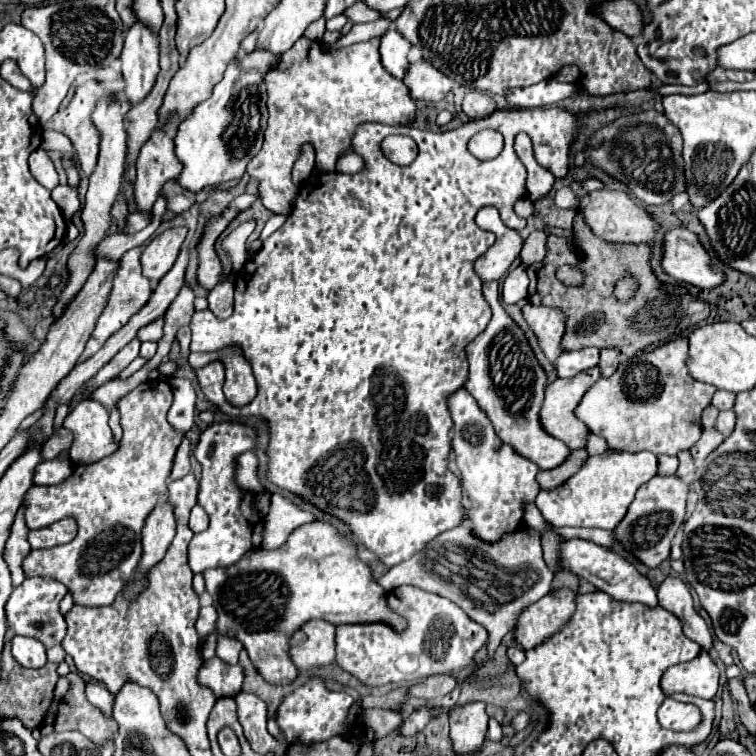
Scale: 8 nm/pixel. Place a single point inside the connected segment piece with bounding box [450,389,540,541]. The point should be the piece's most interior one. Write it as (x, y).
(501, 481)

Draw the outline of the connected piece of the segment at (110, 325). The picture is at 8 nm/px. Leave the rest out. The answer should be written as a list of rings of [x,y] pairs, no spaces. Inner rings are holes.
[[[134,247],[134,249],[130,249],[128,253],[124,253],[122,259],[120,259],[120,267],[118,267],[118,273],[114,275],[114,289],[112,289],[112,293],[110,293],[108,305],[106,305],[102,317],[98,319],[98,325],[96,325],[96,329],[94,329],[94,333],[92,333],[92,337],[90,337],[88,345],[86,345],[86,349],[84,349],[82,357],[80,357],[80,361],[86,361],[88,357],[92,357],[92,355],[106,343],[106,339],[108,339],[114,331],[118,331],[122,325],[126,325],[126,321],[128,321],[134,313],[138,313],[138,309],[142,309],[142,305],[146,305],[146,301],[150,299],[150,293],[152,293],[152,285],[150,285],[150,281],[142,275],[142,269],[140,269],[140,247]]]

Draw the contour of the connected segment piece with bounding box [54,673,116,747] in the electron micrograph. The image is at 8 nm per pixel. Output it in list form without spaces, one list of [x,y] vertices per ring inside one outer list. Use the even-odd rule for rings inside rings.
[[[70,673],[68,679],[72,687],[58,707],[54,731],[80,731],[100,747],[114,733],[114,719],[104,717],[98,707],[88,703],[84,681],[78,673]]]

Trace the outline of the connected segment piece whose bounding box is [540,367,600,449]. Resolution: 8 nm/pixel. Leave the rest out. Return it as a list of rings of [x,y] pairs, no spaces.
[[[594,367],[594,369],[588,369],[588,371],[582,371],[578,373],[576,377],[570,377],[570,379],[556,379],[554,383],[550,383],[546,387],[546,401],[542,405],[542,413],[540,413],[540,419],[542,419],[542,425],[544,429],[566,441],[566,445],[570,445],[570,449],[584,449],[586,447],[586,441],[588,441],[588,435],[590,435],[590,429],[574,415],[574,409],[578,407],[578,403],[582,401],[582,397],[586,395],[586,391],[600,379],[600,369]]]

